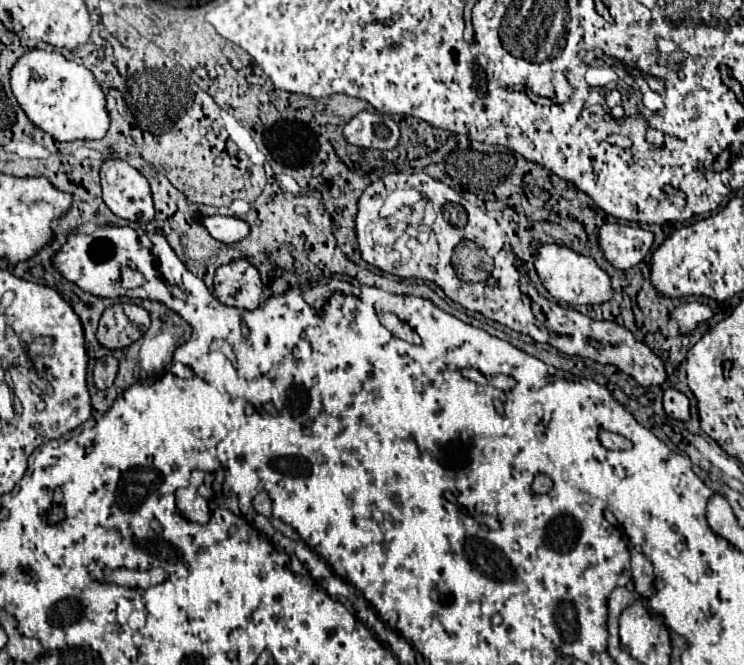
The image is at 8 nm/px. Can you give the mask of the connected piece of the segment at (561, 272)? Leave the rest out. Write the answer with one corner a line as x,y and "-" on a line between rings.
556,244
540,246
536,250
536,270
544,284
544,288
562,302
568,304
600,304
610,298
610,278
596,266
596,262
588,256
578,256
568,248
560,248

